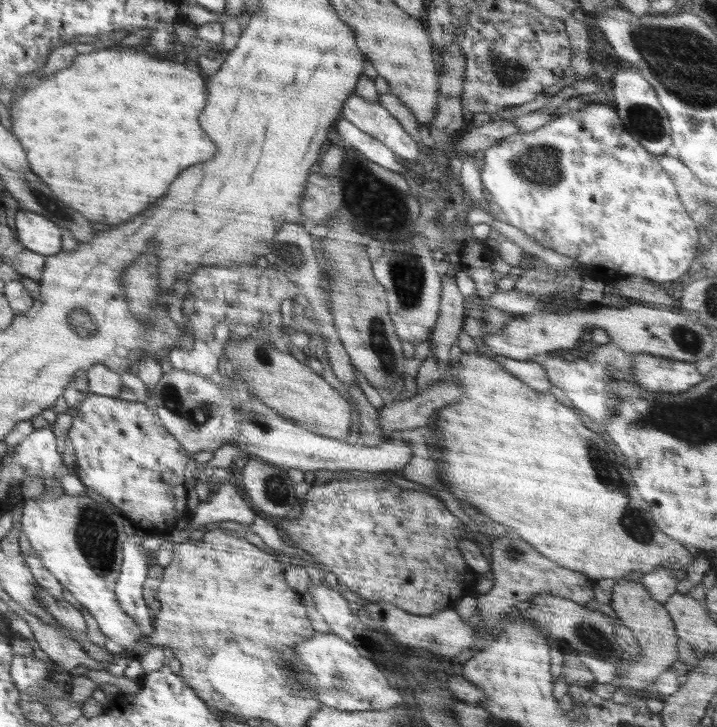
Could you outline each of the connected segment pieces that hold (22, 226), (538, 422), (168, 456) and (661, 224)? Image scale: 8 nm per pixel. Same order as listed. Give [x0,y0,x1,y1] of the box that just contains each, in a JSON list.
[[14,209,62,258],[430,346,696,582],[67,394,189,536],[481,100,699,282]]

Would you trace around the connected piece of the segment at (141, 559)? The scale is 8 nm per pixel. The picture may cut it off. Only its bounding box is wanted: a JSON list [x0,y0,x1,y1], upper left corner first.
[114,534,154,637]

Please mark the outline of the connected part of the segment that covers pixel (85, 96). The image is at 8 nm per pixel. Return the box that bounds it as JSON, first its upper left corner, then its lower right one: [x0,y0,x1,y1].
[10,48,216,224]

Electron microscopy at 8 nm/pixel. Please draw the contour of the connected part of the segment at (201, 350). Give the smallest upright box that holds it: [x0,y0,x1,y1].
[167,339,218,377]

